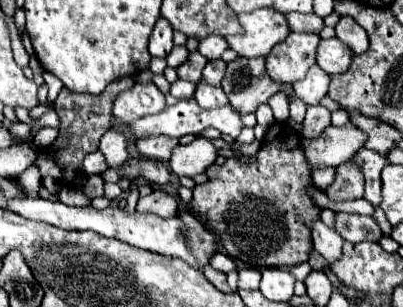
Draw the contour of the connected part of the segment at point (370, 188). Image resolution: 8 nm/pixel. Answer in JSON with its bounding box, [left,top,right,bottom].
[353,147,387,207]

